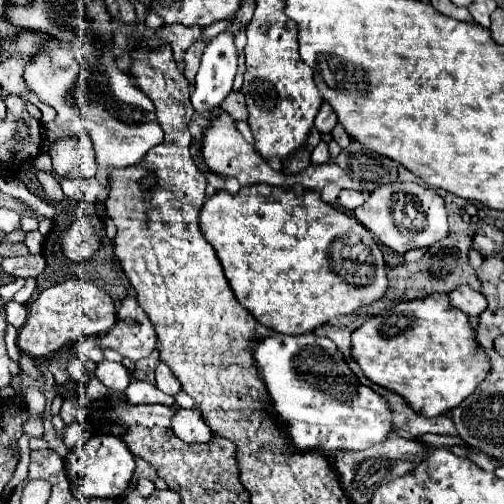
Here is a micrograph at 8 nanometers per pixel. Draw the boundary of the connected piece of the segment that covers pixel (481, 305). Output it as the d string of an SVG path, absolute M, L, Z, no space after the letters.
M458 286L450 292L450 304L466 312L468 316L480 316L486 308L486 298L482 292L472 290L470 286Z

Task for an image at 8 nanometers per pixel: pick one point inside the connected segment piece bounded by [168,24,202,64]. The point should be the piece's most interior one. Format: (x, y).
(180, 38)

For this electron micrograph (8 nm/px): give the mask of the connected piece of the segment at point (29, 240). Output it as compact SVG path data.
M39 231L28 232L25 235L24 243L29 252L34 255L41 255L45 237Z

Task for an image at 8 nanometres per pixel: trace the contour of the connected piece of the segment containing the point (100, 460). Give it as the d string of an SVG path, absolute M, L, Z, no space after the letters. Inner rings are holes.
M92 434L82 444L72 448L65 460L68 476L74 482L74 494L84 498L118 498L124 494L134 474L132 452L122 438L110 434Z

